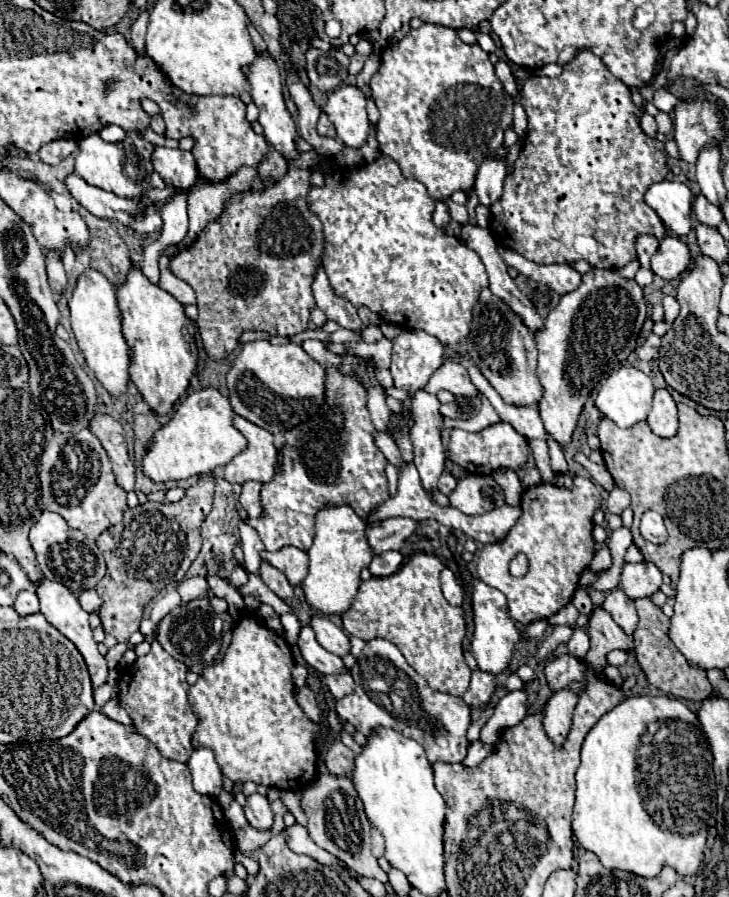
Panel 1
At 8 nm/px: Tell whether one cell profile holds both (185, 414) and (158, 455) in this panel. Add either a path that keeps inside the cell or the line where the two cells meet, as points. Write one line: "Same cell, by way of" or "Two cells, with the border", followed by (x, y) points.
Same cell, by way of (179, 435)

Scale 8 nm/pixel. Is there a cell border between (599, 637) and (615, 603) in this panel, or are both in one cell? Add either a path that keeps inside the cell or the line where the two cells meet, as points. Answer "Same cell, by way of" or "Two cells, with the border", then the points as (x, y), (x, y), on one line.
Two cells, with the border (602, 606), (606, 612), (610, 613), (614, 622), (624, 630), (628, 638), (632, 640)

